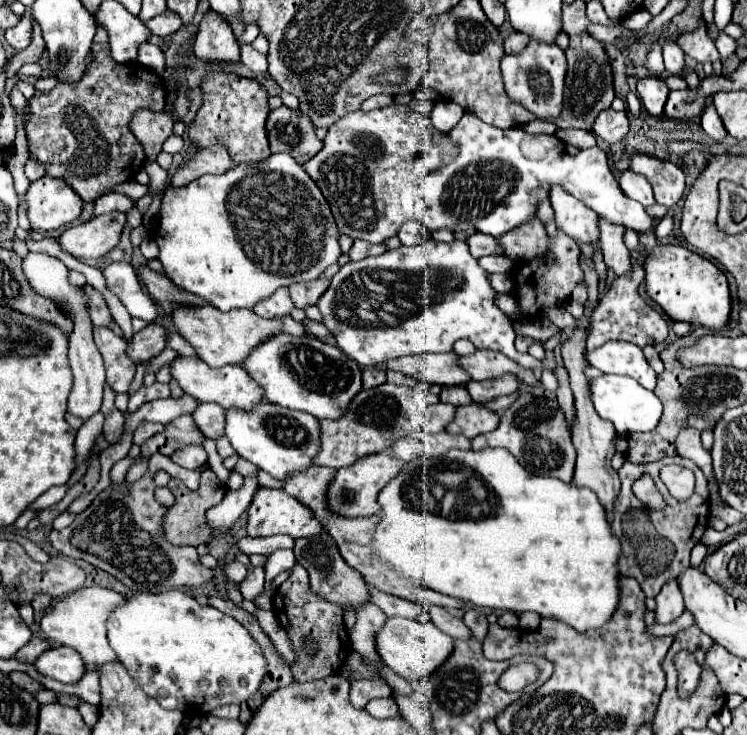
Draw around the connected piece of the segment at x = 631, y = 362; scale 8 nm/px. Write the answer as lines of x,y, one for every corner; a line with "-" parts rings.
607,342
597,350
587,352
591,366
607,374
623,374
635,378
643,388
653,390
657,374
643,356
643,350
631,342

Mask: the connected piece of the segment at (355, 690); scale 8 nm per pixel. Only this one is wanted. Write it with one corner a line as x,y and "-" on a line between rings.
355,680
355,682
351,682
349,702
355,708
365,708
369,700
389,698
389,696
391,696
391,688
383,680

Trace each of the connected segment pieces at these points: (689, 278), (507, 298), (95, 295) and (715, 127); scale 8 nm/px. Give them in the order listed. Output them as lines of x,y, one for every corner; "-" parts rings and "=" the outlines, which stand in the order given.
655,246
645,262
645,288
671,320
689,322
691,326
705,326
711,330
723,330
731,316
731,294
727,276
707,258
691,252
683,246
=
499,294
497,296
497,306
508,316
512,316
518,310
516,298
508,294
=
89,284
83,286
83,292
87,296
87,310
93,326
109,326
113,322
113,316
105,304
105,298
=
713,104
705,106
701,116
701,126
715,140
723,140
727,136
727,130
725,130
725,126
723,126
723,122
721,122

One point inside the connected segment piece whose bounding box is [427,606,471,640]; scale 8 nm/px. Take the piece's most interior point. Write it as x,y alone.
449,624

